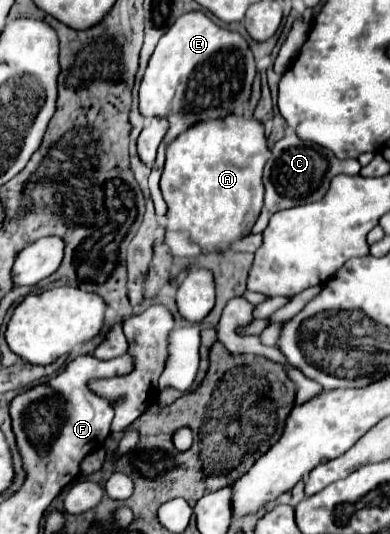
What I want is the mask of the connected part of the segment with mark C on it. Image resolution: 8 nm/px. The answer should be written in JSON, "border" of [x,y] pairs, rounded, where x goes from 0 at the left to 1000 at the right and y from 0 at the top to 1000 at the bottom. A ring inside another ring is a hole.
{"border":[[[741,247],[736,255],[710,262],[705,273],[695,277],[695,296],[685,300],[679,326],[674,326],[679,382],[674,382],[664,412],[649,423],[649,434],[674,434],[679,423],[690,419],[690,408],[715,393],[818,378],[838,363],[838,352],[859,330],[921,326],[921,318],[926,318],[921,300],[910,296],[869,300],[859,288],[849,288],[849,281],[797,266],[777,266],[756,247]]]}

